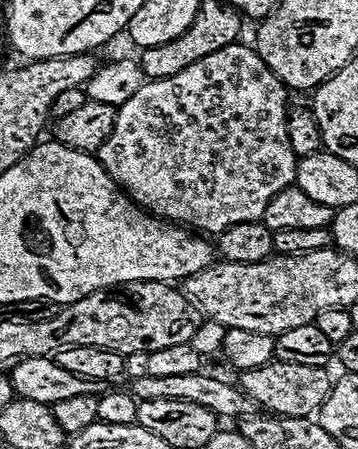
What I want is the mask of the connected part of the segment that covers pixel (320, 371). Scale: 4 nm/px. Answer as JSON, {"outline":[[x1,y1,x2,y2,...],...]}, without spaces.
{"outline":[[271,360,257,369,246,369,239,374,238,384,247,397,269,414,282,417,307,417,319,410,320,404,328,398,334,377,327,368,306,363,286,363]]}

